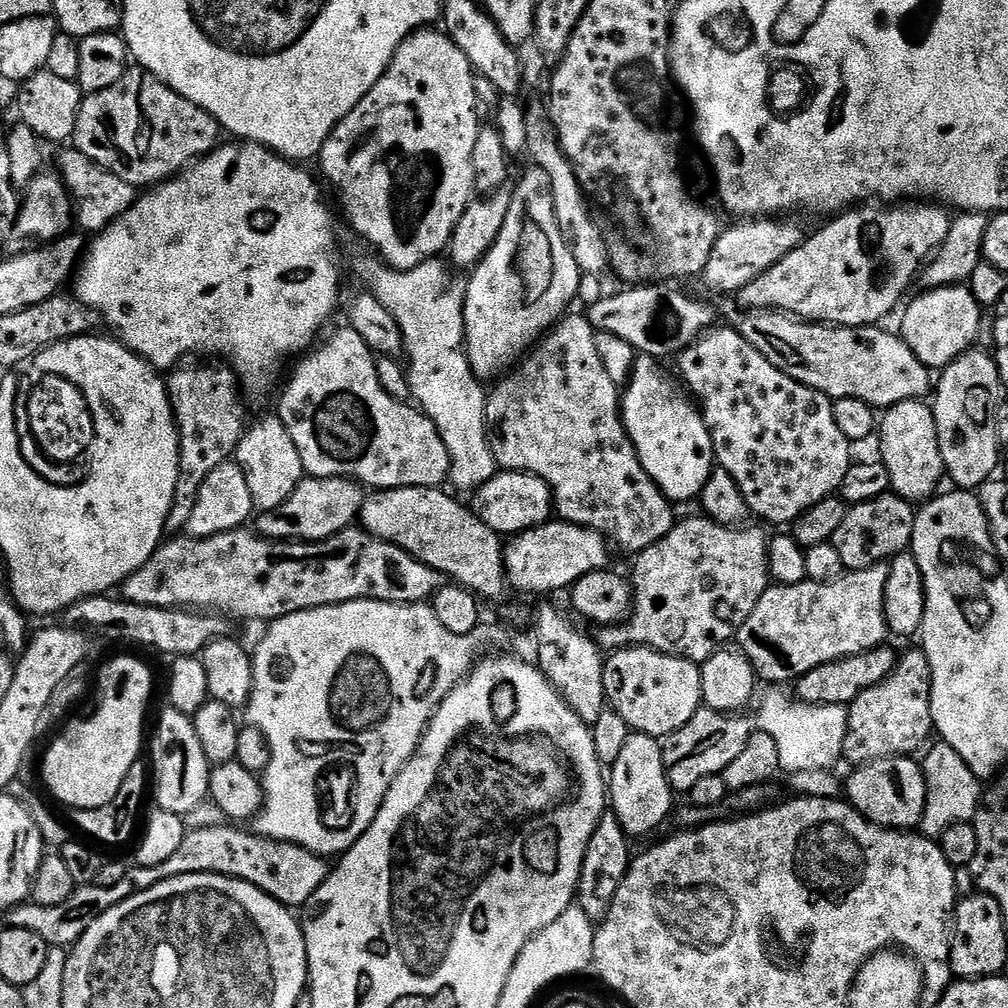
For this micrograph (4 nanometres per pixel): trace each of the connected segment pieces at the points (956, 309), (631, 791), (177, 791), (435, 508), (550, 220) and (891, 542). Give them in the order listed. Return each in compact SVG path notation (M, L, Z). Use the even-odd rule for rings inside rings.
M968 286L934 288L919 294L921 296L913 295L907 301L908 309L906 304L898 332L903 336L906 346L914 350L918 362L922 362L929 370L942 370L975 345L982 309Z
M641 732L630 734L618 762L610 766L610 808L629 837L648 836L664 824L664 819L674 812L674 793L666 778L664 749L661 741Z
M171 706L165 709L156 724L156 733L150 736L150 788L154 793L155 807L184 818L209 799L210 765L202 751L202 742L198 742L198 730L194 730L192 717Z
M385 488L383 490L373 491L371 494L365 495L364 504L360 507L358 517L359 523L362 525L365 532L369 532L372 536L377 536L380 540L385 540L391 544L397 544L402 550L406 550L416 560L420 560L426 566L430 566L434 570L441 572L449 581L455 582L462 588L468 588L481 601L500 600L504 596L504 591L509 591L510 585L504 570L504 550L506 547L505 541L500 533L490 530L490 526L486 526L486 522L482 522L476 515L473 514L471 507L459 504L455 500L455 495L447 496L444 490L440 488Z
M528 166L524 177L512 188L510 210L494 246L467 277L468 293L464 299L464 347L472 372L482 382L496 382L513 371L526 353L560 323L577 299L582 273L572 253L572 245L558 226L554 214L554 198L550 194L550 178L538 167Z
M891 490L881 491L849 507L846 519L834 534L831 543L838 550L845 569L850 572L866 570L875 564L891 561L892 557L912 547L917 509Z

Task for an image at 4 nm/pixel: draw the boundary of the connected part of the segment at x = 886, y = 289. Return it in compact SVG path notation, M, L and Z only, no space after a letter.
M936 202L868 207L872 206L833 215L829 224L813 236L811 233L766 274L754 278L738 294L741 309L783 312L804 322L841 328L866 328L884 322L880 320L899 309L909 295L908 287L919 277L922 262L946 242L953 217L947 207Z

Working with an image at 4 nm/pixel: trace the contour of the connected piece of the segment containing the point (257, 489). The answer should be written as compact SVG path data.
M279 415L264 416L256 425L249 427L236 447L235 463L239 464L242 474L246 474L246 486L250 486L252 507L257 513L269 512L282 506L290 494L306 479L302 458L290 430L280 421Z

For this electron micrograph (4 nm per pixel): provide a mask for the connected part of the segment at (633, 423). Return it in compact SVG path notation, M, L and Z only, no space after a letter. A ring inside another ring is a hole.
M637 355L632 375L622 392L624 428L634 442L646 474L650 474L665 496L673 502L694 500L714 470L710 434L701 409L660 364L663 363L657 357Z

